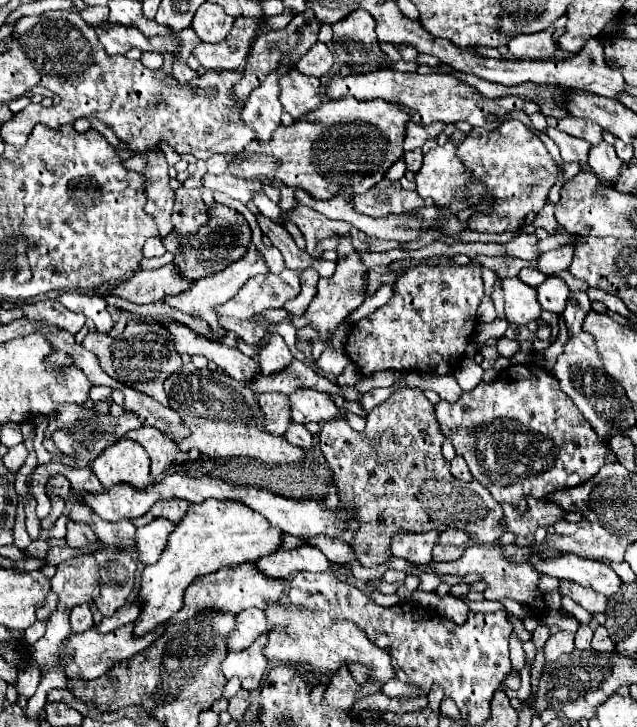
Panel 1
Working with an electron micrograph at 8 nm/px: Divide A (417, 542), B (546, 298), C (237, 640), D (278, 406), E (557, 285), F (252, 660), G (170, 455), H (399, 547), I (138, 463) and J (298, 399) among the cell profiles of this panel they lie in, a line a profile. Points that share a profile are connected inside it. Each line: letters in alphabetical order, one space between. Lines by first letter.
A H
B E
C
D
F
G
I
J

